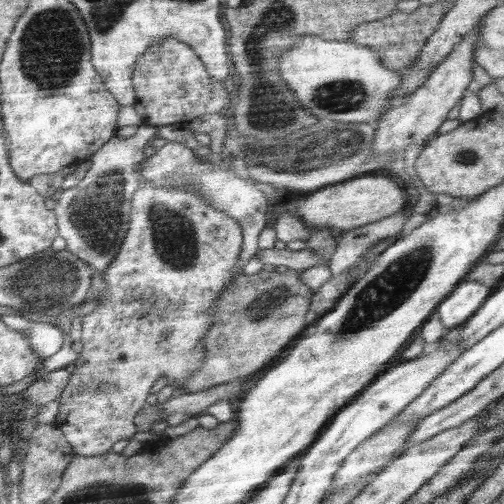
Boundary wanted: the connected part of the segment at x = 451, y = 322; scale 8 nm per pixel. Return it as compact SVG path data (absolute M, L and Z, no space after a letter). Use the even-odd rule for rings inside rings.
M466 280L438 306L438 316L442 324L451 327L467 322L488 300L493 292L485 282Z

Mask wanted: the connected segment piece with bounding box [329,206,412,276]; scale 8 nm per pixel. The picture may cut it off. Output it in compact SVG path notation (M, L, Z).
M406 206L406 210L383 218L382 220L368 223L364 226L356 227L344 231L337 241L337 247L331 258L331 275L338 275L363 258L363 255L372 246L380 243L392 234L399 233L408 221L412 206Z

